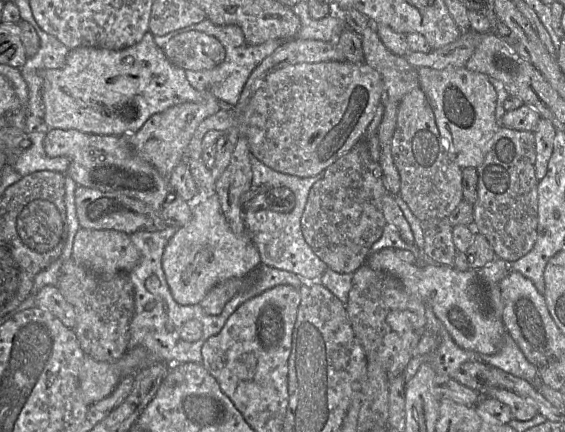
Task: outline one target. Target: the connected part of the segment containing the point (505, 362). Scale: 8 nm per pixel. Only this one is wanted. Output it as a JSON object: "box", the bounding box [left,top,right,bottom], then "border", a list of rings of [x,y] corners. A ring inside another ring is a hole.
{"box":[480,333,542,389],"border":[[[507,333],[501,349],[493,355],[480,355],[480,360],[489,366],[499,368],[515,377],[526,380],[538,389],[542,385],[539,369],[532,365]]]}

